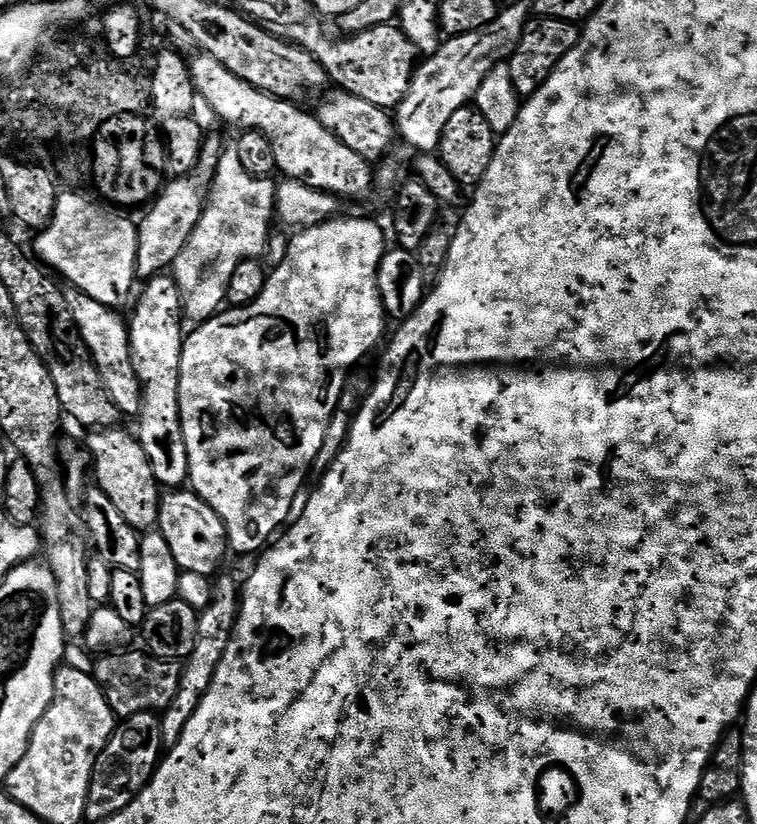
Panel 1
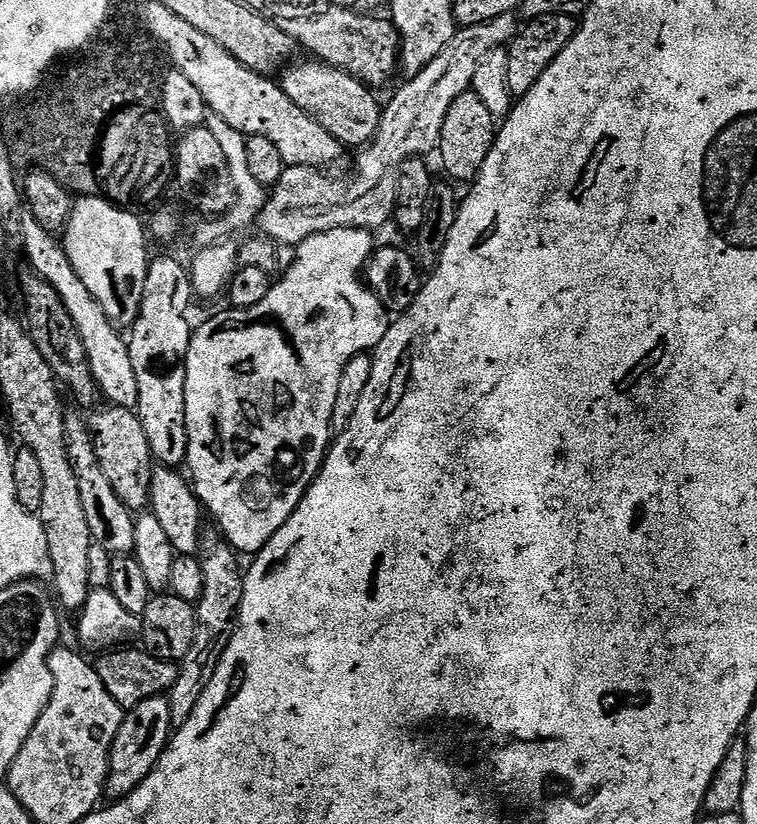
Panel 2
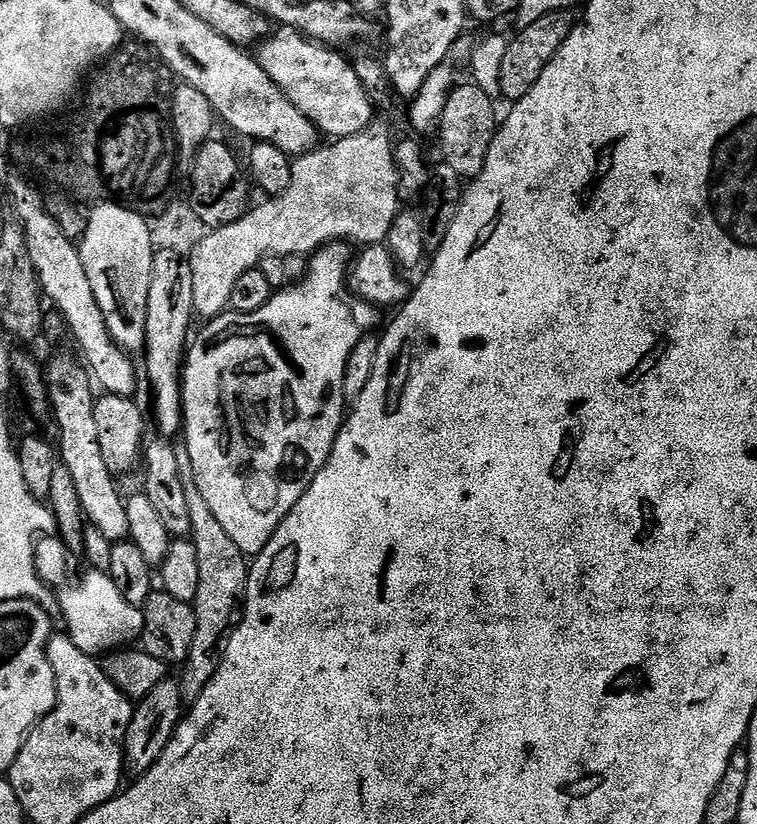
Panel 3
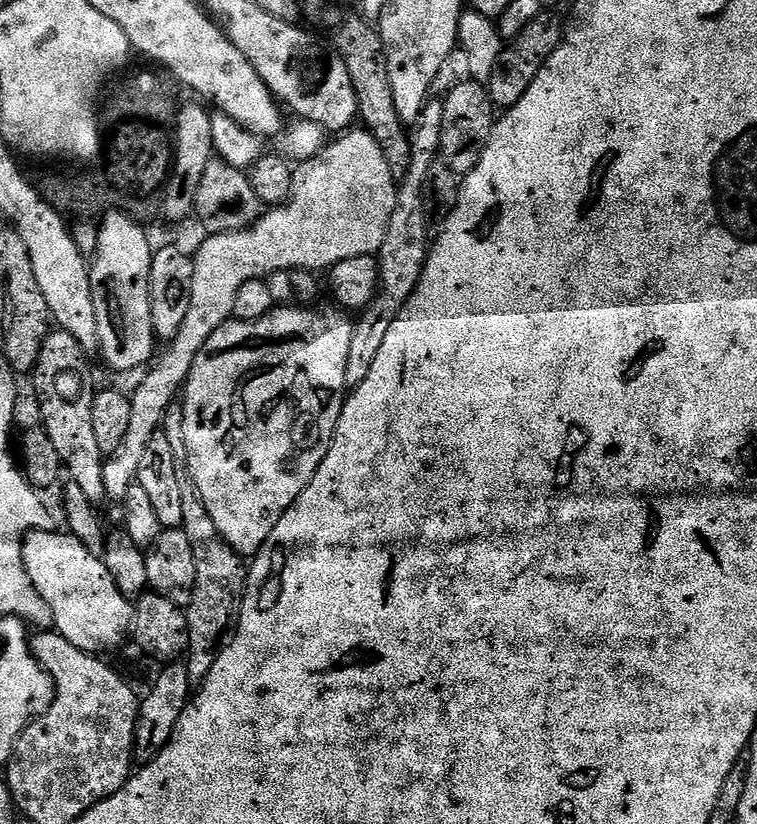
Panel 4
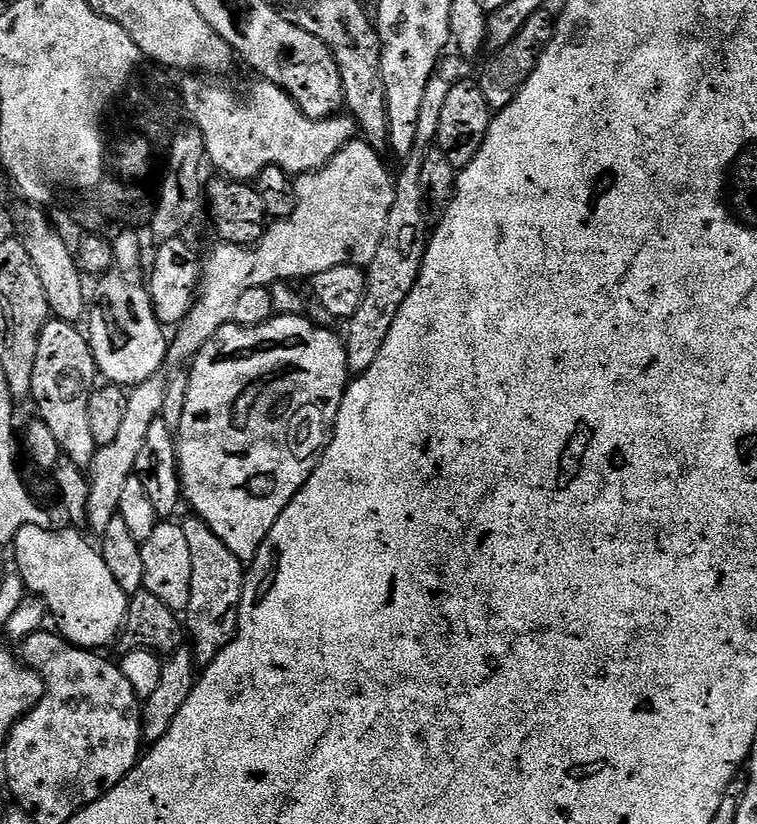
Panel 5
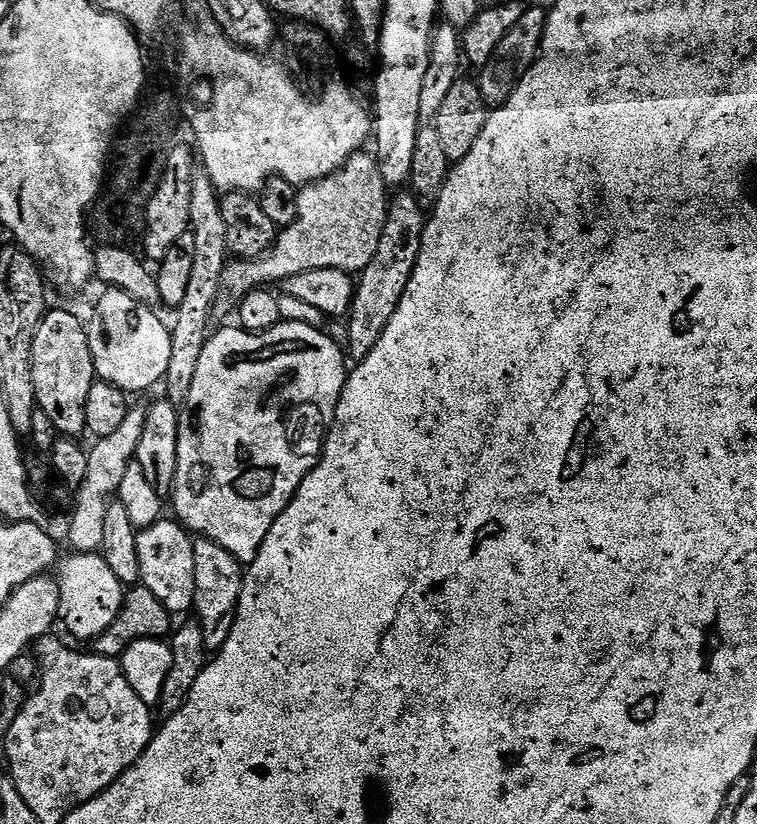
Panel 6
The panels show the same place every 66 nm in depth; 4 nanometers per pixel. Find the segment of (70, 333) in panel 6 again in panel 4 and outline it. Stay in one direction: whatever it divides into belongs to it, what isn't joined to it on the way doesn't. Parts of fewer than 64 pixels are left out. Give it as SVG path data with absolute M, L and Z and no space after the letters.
M59 330L49 331L46 342L42 342L42 354L34 369L36 392L40 395L40 416L50 442L58 449L58 458L66 469L71 481L82 488L83 493L95 506L106 500L104 481L104 461L106 454L98 446L94 434L94 414L92 397L96 395L97 385L92 385L92 368L88 365L89 353L74 338L74 334Z

